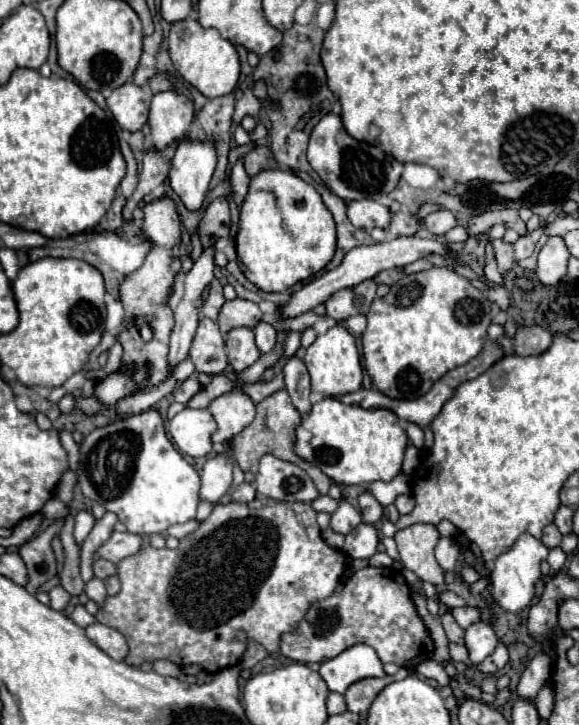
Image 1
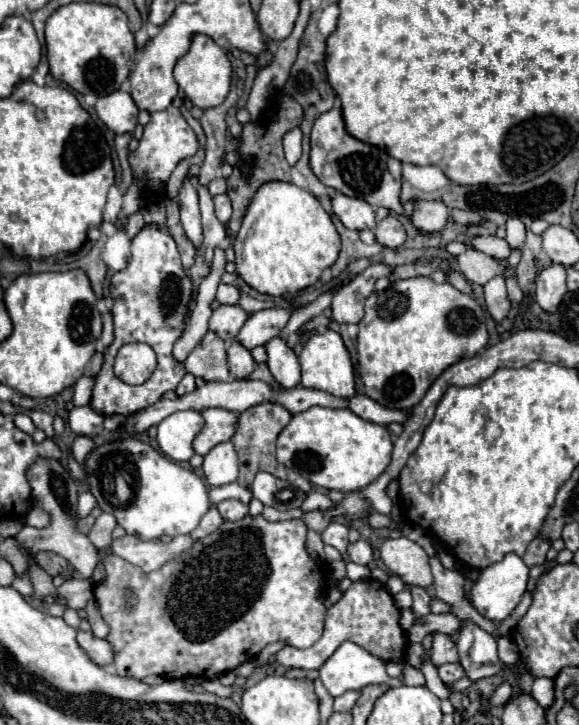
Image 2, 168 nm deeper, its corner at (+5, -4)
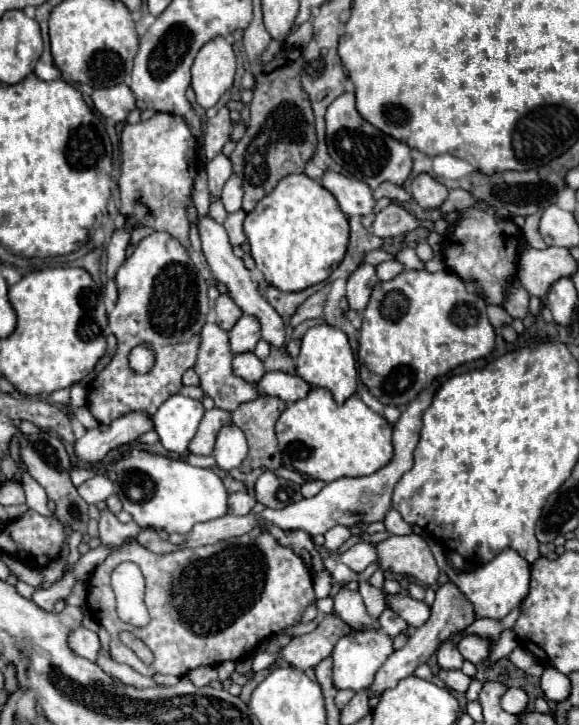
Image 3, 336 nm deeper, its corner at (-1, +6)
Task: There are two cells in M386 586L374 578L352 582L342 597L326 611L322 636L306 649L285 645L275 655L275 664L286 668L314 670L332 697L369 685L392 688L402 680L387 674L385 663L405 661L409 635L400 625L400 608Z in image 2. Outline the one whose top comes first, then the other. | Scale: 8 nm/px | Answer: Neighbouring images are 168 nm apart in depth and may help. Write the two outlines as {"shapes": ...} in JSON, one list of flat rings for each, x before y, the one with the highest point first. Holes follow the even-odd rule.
{"shapes":[[[374,578,352,582,342,597,326,611,322,636,306,649,285,645,275,655,275,664,286,668,302,668,317,673,324,662,346,642,355,642,385,663,405,661,409,650,409,635,400,625,400,608,386,586]],[[349,641,342,643,336,649,336,652,324,662,324,665,317,672,317,677,332,697,341,696,350,690,361,691,362,688,368,687,369,685,384,685,388,688,403,685,401,679,387,674,384,661,370,654,362,646,358,646,355,642]]]}

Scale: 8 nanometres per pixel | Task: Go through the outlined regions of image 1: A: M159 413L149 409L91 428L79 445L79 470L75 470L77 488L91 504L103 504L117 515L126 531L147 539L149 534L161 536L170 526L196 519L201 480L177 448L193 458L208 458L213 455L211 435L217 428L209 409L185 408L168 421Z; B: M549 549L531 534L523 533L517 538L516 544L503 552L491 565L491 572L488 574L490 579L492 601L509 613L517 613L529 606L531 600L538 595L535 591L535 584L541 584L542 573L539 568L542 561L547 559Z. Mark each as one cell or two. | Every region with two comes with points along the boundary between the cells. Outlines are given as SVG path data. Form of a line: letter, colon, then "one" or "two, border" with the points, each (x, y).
A: two, border (166, 421), (164, 424), (165, 432), (176, 448)
B: one

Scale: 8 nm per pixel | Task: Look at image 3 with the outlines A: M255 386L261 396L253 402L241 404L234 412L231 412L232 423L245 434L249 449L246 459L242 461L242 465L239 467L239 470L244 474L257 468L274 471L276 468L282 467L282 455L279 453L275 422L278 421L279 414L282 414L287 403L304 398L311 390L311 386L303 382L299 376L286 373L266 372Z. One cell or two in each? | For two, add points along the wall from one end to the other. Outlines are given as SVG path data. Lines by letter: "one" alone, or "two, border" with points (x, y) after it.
A: two, border (261, 395), (277, 396), (286, 403)

